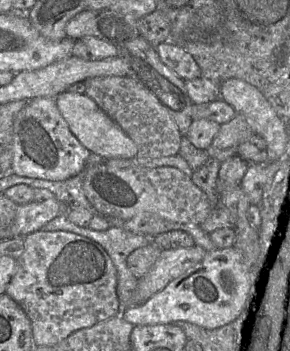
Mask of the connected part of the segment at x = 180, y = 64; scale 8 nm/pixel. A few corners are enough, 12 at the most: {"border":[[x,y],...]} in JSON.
{"border":[[172,42],[156,48],[182,80],[201,77],[193,57]]}

